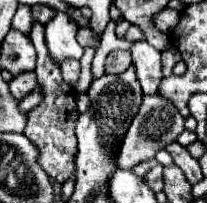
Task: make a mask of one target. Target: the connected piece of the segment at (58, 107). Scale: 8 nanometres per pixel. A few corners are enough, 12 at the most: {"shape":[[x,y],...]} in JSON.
{"shape":[[34,20],[42,102],[30,110],[24,136],[50,180],[74,174],[80,116],[76,90],[50,58],[44,24]]}

